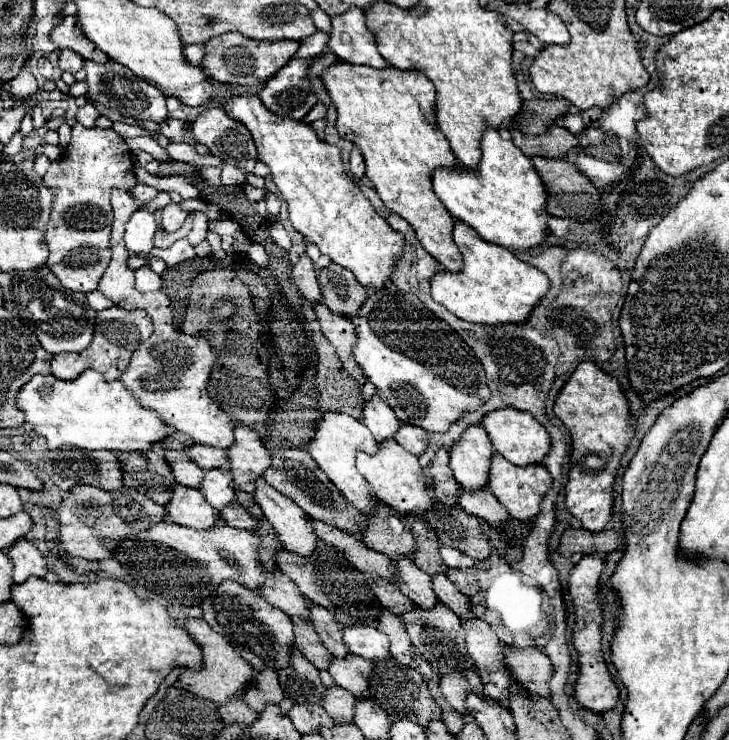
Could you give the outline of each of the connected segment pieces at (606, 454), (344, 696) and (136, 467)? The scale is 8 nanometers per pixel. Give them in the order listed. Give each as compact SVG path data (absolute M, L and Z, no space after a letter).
M583 361L559 393L555 415L563 419L573 441L565 499L567 511L577 517L585 529L603 531L613 511L613 483L621 467L621 457L637 427L637 421L629 413L629 401L615 377L601 371L595 363Z
M343 687L325 689L323 707L337 723L353 723L353 707L357 699Z
M161 445L153 449L153 455L149 455L149 459L137 453L121 455L125 485L141 491L143 495L149 495L149 499L161 505L169 503L169 497L177 483L169 463L165 461L165 449Z

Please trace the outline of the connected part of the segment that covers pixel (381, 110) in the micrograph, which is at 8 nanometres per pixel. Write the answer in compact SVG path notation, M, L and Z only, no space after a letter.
M337 63L335 67L323 73L323 83L337 107L337 131L341 137L353 141L363 157L367 171L365 175L371 179L383 203L397 215L401 215L417 233L423 249L437 259L447 271L461 271L463 257L453 241L453 225L455 219L449 215L445 205L433 193L433 171L439 167L455 167L457 159L451 153L447 137L439 131L435 121L435 87L433 83L421 75L419 71L401 71L397 67L387 69L371 69L365 65L349 65Z

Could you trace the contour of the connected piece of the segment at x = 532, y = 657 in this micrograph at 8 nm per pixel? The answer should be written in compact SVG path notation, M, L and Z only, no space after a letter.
M505 645L505 665L531 693L551 697L549 679L553 677L553 665L543 651L519 651L517 647Z

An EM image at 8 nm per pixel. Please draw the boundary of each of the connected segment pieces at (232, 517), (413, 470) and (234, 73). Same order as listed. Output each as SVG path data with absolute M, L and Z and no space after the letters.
M233 503L233 507L227 507L225 511L221 511L221 519L225 519L225 523L233 525L233 527L241 527L241 529L249 529L249 531L259 529L259 519L255 519L239 503Z
M397 441L381 443L377 455L365 455L365 453L357 455L357 469L367 479L379 501L397 509L401 515L423 515L431 511L435 505L435 499L431 497L427 487L427 477L417 457L405 453Z
M223 33L205 43L205 59L201 67L205 67L205 71L209 71L215 81L257 87L259 83L273 77L281 67L285 67L297 49L297 41L255 41L241 33Z

